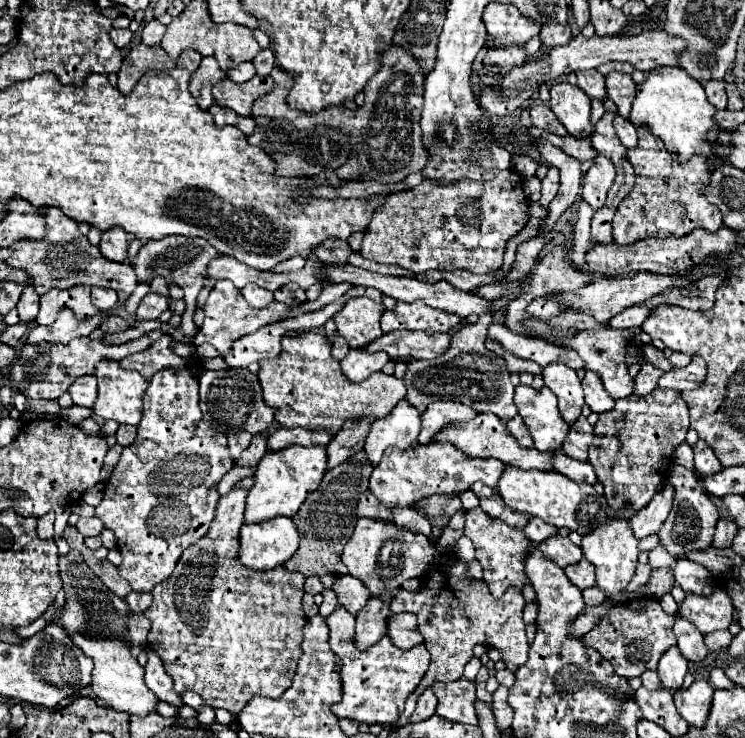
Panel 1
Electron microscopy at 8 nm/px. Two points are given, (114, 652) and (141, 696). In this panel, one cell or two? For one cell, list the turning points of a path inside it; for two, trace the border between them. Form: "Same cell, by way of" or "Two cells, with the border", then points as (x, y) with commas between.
Same cell, by way of (124, 674)

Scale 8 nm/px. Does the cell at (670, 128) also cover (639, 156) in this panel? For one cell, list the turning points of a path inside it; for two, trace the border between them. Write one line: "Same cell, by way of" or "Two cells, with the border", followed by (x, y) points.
Two cells, with the border (637, 128), (639, 126), (647, 127), (650, 133), (661, 137), (664, 145), (671, 149), (680, 161), (688, 161), (693, 156), (699, 156)

